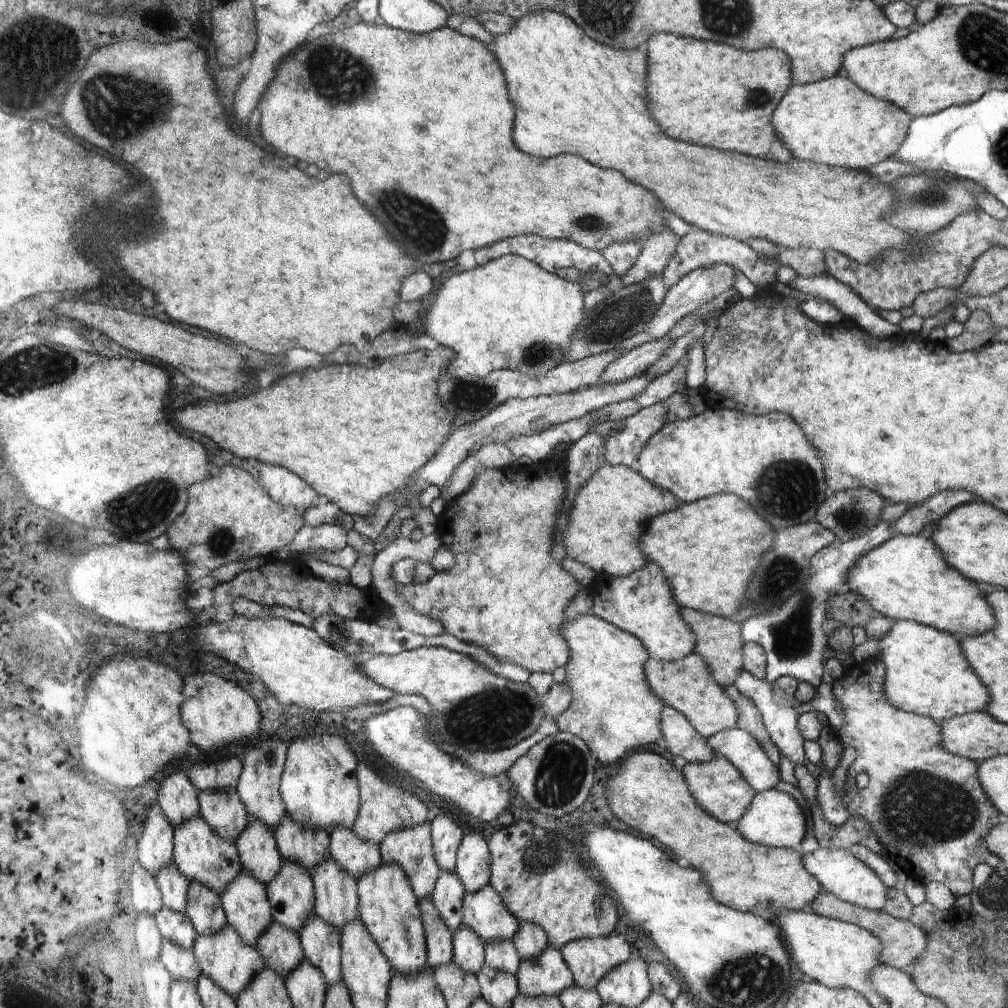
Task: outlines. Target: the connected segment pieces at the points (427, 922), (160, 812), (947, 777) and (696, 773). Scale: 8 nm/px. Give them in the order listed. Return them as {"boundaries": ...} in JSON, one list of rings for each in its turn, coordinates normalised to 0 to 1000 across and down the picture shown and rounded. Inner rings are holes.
{"boundaries":[[[[428,889],[417,890],[417,903],[423,932],[424,958],[432,962],[436,956],[449,952],[449,928],[433,903]]],[[[157,794],[147,802],[137,845],[142,858],[156,867],[165,856],[173,854],[174,819]]],[[[870,651],[864,655],[857,655],[854,658],[844,660],[832,674],[829,674],[829,678],[827,679],[826,687],[829,692],[833,694],[833,698],[835,698],[839,706],[837,722],[828,726],[830,733],[834,736],[836,742],[844,740],[850,746],[850,752],[840,763],[841,784],[838,785],[839,790],[837,794],[844,804],[844,809],[857,811],[862,815],[865,827],[870,827],[870,832],[874,835],[877,843],[879,842],[883,848],[882,853],[891,857],[891,861],[895,862],[901,871],[907,871],[918,879],[923,874],[931,874],[938,877],[948,891],[956,889],[956,887],[961,887],[965,883],[965,864],[968,863],[969,857],[976,856],[988,861],[995,855],[988,846],[982,843],[978,833],[981,826],[992,816],[995,810],[990,802],[983,797],[981,790],[975,783],[973,774],[971,773],[970,756],[939,745],[936,741],[935,736],[936,722],[928,714],[888,701],[878,689],[879,671],[880,665],[878,664],[878,659],[875,657],[873,651]]],[[[711,750],[704,756],[679,756],[675,758],[678,769],[691,797],[708,809],[712,813],[725,818],[732,817],[743,804],[750,788],[750,784],[741,777],[736,766],[729,761],[725,754]]]]}

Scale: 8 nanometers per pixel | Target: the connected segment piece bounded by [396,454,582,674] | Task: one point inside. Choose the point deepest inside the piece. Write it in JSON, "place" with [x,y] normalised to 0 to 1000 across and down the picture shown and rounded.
{"place":[502,588]}

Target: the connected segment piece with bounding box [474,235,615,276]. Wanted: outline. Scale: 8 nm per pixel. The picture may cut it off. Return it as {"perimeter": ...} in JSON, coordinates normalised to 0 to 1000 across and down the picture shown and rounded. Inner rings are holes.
{"perimeter":[[[514,233],[487,242],[485,245],[480,245],[470,249],[472,260],[474,260],[476,264],[485,261],[486,259],[496,257],[497,254],[500,253],[522,255],[524,258],[530,259],[539,267],[542,267],[547,271],[551,271],[554,266],[571,266],[571,268],[575,268],[576,271],[591,269],[596,270],[601,274],[610,272],[607,263],[597,254],[595,249],[585,248],[584,246],[571,242],[569,239],[562,237],[541,237],[534,233]]]}

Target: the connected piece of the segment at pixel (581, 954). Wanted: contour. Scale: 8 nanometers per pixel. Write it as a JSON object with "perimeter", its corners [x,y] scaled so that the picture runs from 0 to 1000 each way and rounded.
{"perimeter":[[[613,926],[568,933],[556,942],[573,978],[589,981],[607,959],[625,948],[623,935]]]}

